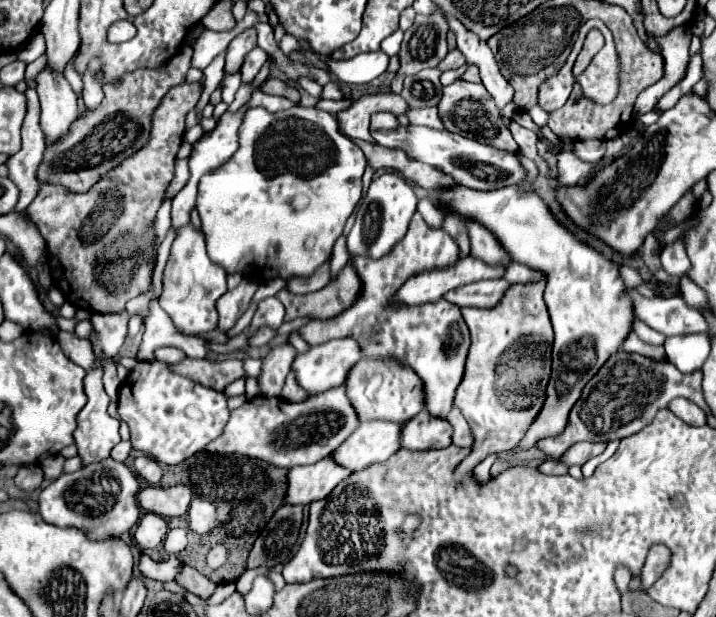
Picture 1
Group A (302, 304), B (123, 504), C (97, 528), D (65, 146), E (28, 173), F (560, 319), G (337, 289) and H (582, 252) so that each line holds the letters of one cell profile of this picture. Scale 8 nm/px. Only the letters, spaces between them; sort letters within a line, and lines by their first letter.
A G
B C
D
E
F H

